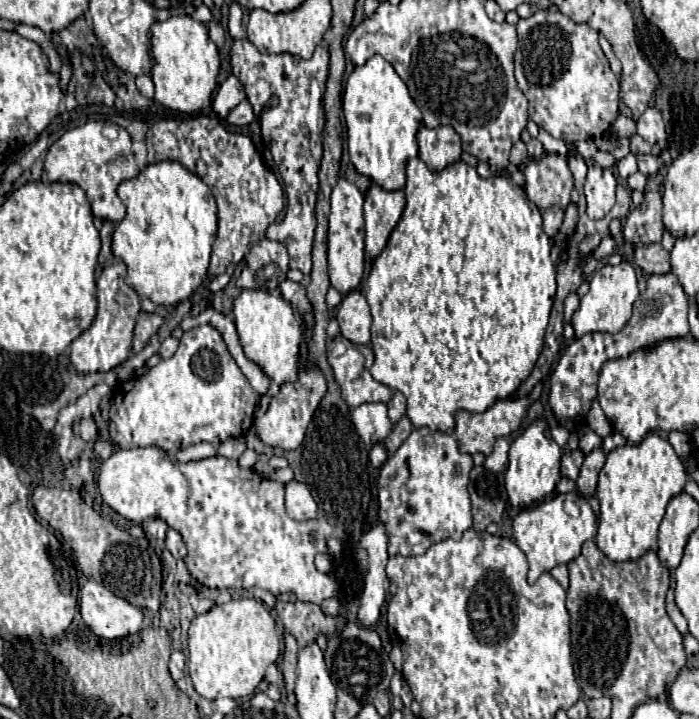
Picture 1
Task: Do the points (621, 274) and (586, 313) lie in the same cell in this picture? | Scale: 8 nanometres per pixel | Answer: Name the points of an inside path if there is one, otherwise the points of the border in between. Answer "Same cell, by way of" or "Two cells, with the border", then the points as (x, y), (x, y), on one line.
Same cell, by way of (607, 293)

